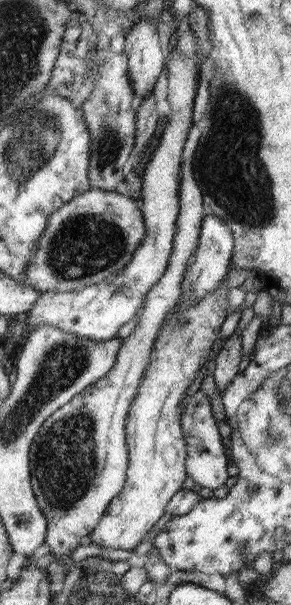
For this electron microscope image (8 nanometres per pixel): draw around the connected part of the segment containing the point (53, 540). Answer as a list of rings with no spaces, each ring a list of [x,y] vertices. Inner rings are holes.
[[[192,158],[180,164],[178,186],[179,214],[170,254],[163,278],[145,296],[141,318],[135,332],[123,340],[117,362],[97,382],[84,388],[67,404],[49,417],[31,443],[30,467],[35,498],[47,521],[44,543],[61,565],[71,564],[71,552],[97,526],[109,503],[124,487],[128,467],[125,424],[131,401],[150,362],[163,319],[181,297],[181,281],[198,247],[201,221],[205,216],[199,183],[193,174]]]

